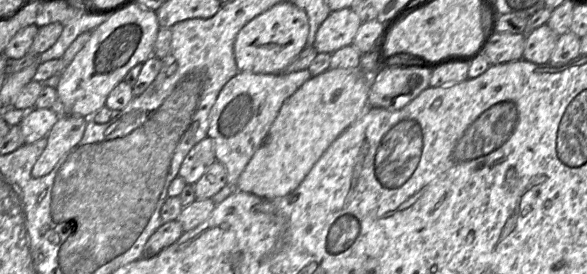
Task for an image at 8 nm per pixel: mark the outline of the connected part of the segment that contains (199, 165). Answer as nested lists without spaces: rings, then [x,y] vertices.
[[[205,137],[186,155],[178,176],[182,177],[187,184],[194,185],[215,161],[213,141]]]

